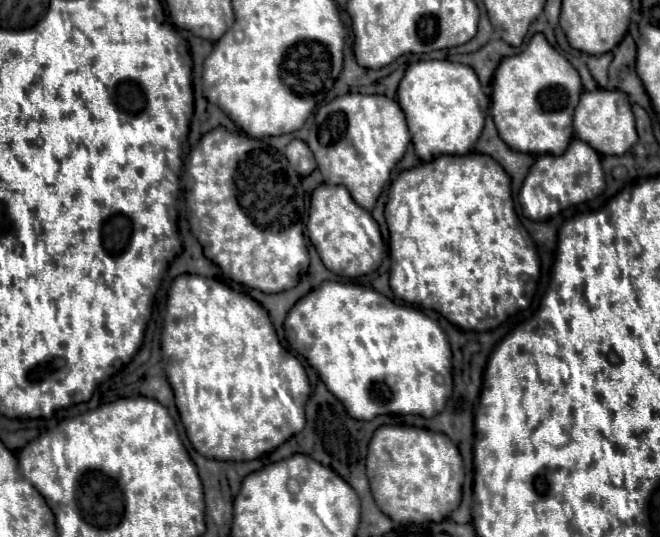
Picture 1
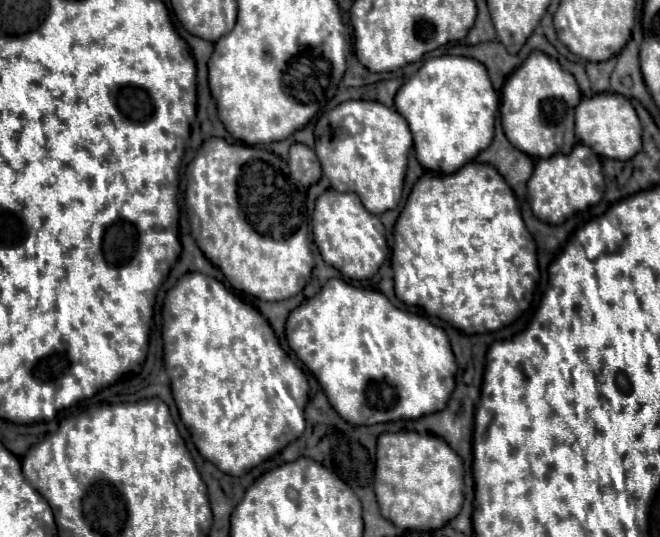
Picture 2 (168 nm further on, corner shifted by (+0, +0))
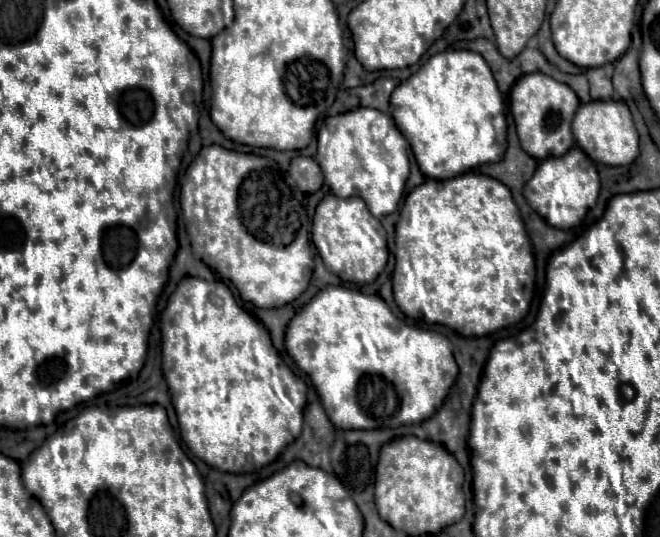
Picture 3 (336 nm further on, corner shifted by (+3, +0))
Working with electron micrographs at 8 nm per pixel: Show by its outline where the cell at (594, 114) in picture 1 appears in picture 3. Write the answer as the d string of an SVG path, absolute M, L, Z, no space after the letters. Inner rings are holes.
M593 100L581 104L573 118L573 136L581 150L595 162L607 166L627 166L639 156L639 136L629 108L619 100Z

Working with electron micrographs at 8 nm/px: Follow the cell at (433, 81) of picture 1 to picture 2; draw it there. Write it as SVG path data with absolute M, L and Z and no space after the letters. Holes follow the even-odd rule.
M440 56L426 60L422 68L408 82L402 84L402 88L396 94L394 108L408 120L418 162L426 170L452 174L466 162L472 162L478 156L478 152L488 148L488 144L492 142L498 94L492 88L486 68L478 60L464 56Z

